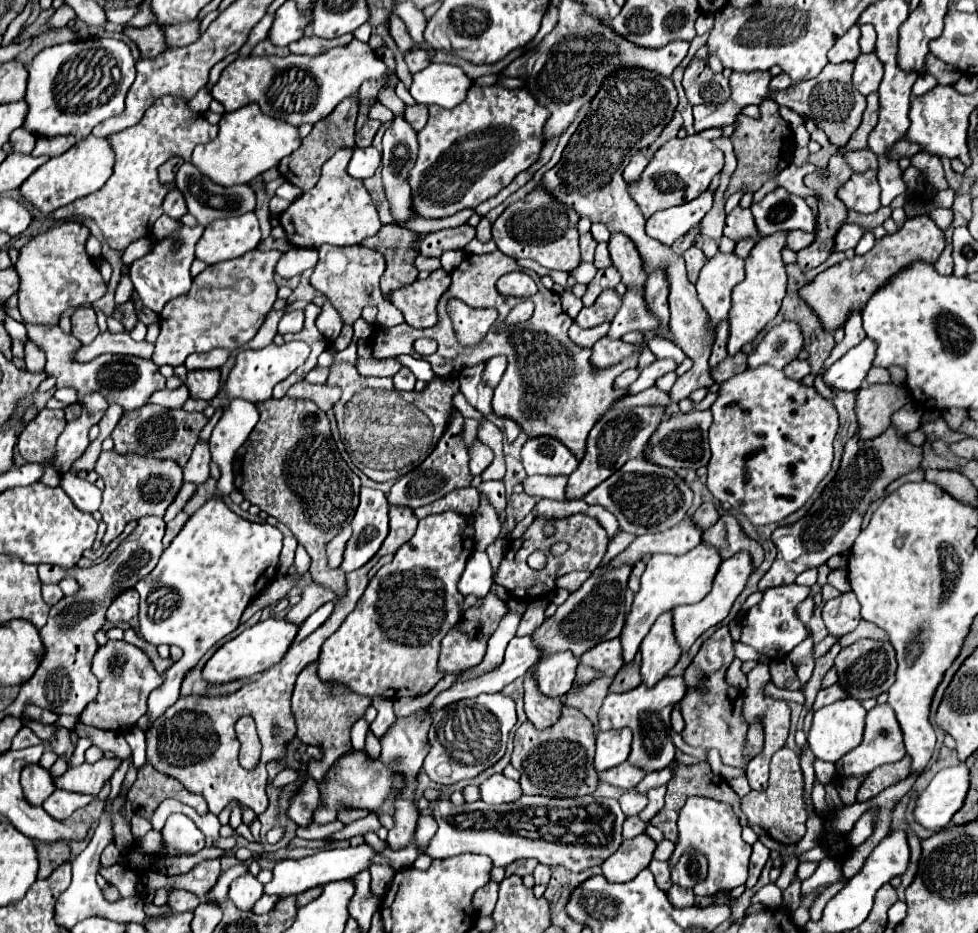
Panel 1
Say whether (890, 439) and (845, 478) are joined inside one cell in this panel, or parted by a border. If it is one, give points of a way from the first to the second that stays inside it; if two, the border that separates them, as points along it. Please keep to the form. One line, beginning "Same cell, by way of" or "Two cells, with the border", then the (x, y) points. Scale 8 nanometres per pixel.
Same cell, by way of (871, 467)

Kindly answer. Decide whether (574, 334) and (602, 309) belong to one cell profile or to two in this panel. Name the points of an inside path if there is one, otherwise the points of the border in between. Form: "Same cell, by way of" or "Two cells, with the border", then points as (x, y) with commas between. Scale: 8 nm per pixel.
Two cells, with the border (575, 320), (576, 323), (582, 329), (593, 328), (603, 323), (609, 324)

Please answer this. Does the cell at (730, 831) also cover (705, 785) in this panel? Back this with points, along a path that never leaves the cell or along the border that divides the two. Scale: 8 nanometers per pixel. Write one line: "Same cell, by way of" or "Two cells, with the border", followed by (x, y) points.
Two cells, with the border (676, 844), (678, 842), (677, 820), (679, 812), (686, 804), (686, 801), (690, 797), (696, 797), (696, 795), (728, 804), (738, 816), (742, 827)

